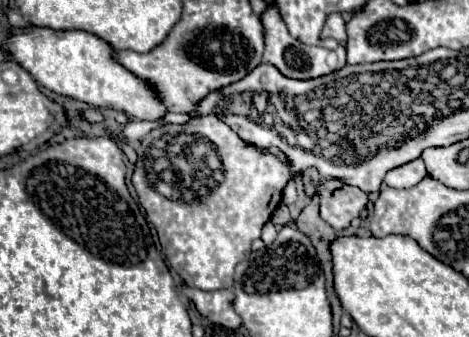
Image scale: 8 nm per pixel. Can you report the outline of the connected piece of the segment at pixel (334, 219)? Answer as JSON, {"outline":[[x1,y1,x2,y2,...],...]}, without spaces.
{"outline":[[323,180,317,190,321,196,321,218,337,232,347,230,351,220,367,206,367,194,341,180]]}

